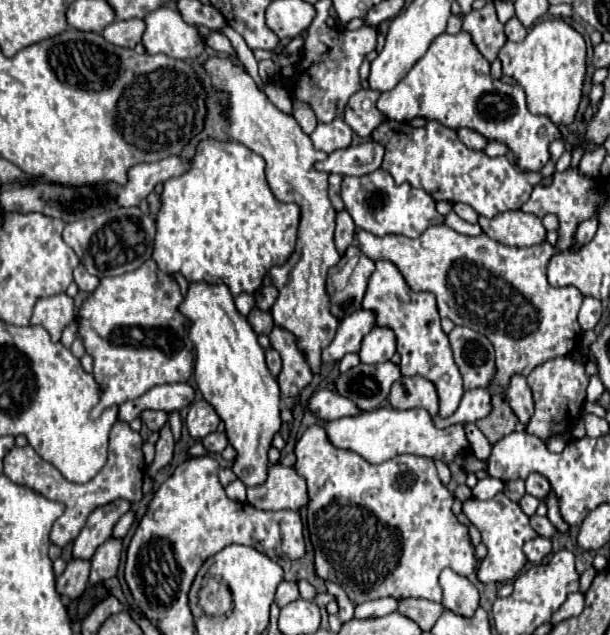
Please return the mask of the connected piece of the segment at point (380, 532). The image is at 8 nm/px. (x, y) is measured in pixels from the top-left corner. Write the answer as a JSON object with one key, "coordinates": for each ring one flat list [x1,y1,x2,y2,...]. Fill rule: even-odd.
{"coordinates":[[309,426,305,430,305,434,301,436,301,440,295,446,295,470,299,476,303,476,307,480,307,494,309,494,309,504,307,504,307,530,309,530,309,538,315,550,315,574,321,580,331,580,337,582,347,596,351,598,353,604,363,604,369,600,379,600,379,598,395,598,395,600,405,600,405,598,427,598,433,602,441,602,441,586,439,586,439,574,443,568,453,568,457,574,461,576,469,576,471,572,475,572,477,568,477,558,475,558,475,546,471,542,469,530,467,526,463,526,457,516,451,512,453,506,453,494,445,488,445,484,439,480,437,476,437,468,433,464,431,458,423,458,423,456,413,456,413,454,403,454,403,456,395,456,387,462,381,464,369,464,367,460,363,460,359,454,351,452,351,450,339,450,335,448,329,440,327,434,321,426]]}

